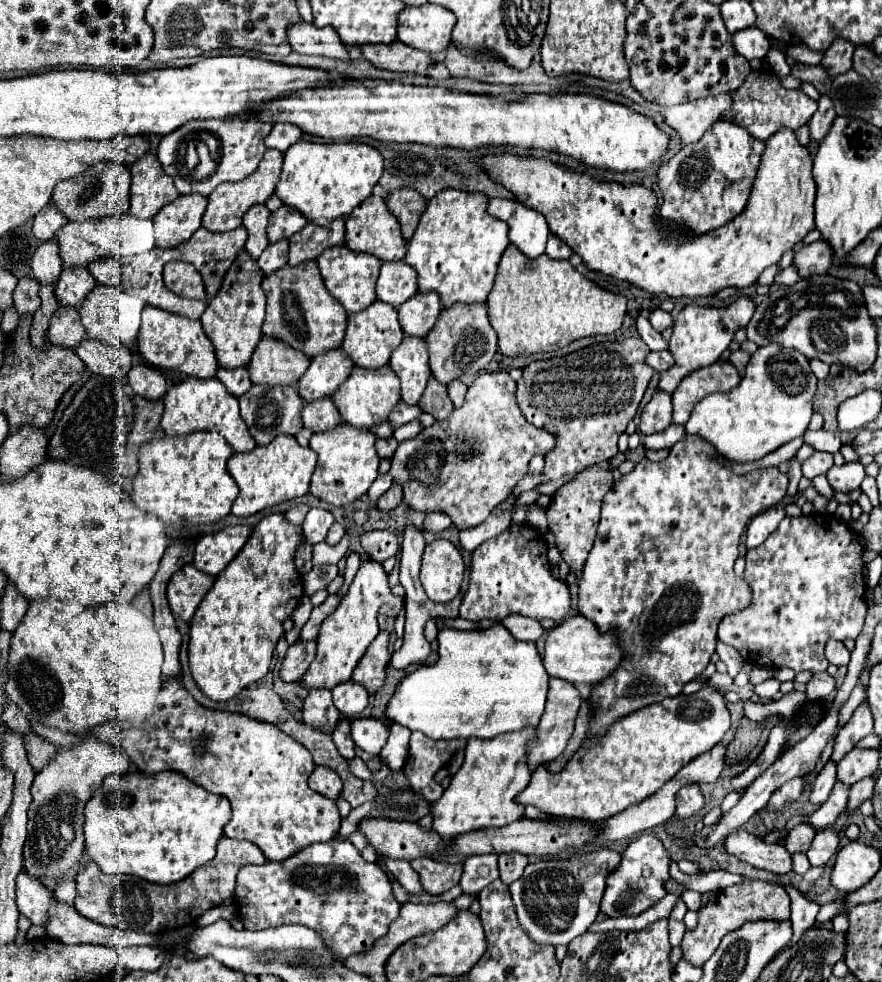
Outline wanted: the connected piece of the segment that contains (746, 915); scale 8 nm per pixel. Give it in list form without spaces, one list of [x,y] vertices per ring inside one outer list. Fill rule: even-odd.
[[[744,880],[742,884],[736,884],[730,890],[724,890],[716,902],[710,902],[698,910],[698,928],[694,932],[686,932],[682,940],[684,958],[692,962],[694,966],[702,966],[716,952],[720,940],[728,932],[738,930],[744,922],[748,920],[784,922],[788,918],[790,918],[790,898],[782,886],[762,882],[762,880]]]

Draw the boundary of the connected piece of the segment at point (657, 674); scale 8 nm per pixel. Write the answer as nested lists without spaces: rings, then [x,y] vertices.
[[[688,436],[686,440],[680,440],[672,450],[670,456],[662,462],[650,462],[648,458],[644,458],[642,462],[636,464],[636,468],[630,474],[624,474],[620,480],[616,480],[612,484],[612,488],[606,492],[604,500],[602,500],[602,516],[600,516],[600,524],[598,524],[598,536],[594,542],[594,548],[590,550],[590,556],[586,560],[586,566],[582,570],[582,578],[578,582],[578,612],[592,620],[598,626],[600,634],[606,632],[616,632],[618,636],[618,644],[622,648],[622,662],[618,664],[618,668],[604,678],[602,682],[598,682],[588,698],[590,704],[590,728],[586,732],[586,740],[590,740],[592,736],[600,736],[606,734],[606,730],[620,720],[626,714],[632,714],[632,710],[640,710],[644,706],[662,702],[664,698],[674,698],[682,692],[682,688],[694,680],[696,676],[700,676],[708,662],[710,656],[716,650],[716,628],[720,624],[720,620],[726,614],[736,614],[742,612],[744,608],[748,608],[748,604],[752,602],[752,590],[748,586],[748,582],[744,578],[738,578],[734,574],[734,560],[738,558],[738,544],[740,544],[740,536],[744,534],[750,518],[754,518],[756,514],[762,514],[766,510],[770,510],[772,506],[776,506],[784,496],[786,496],[786,488],[788,488],[788,476],[782,474],[776,466],[774,468],[764,468],[764,470],[756,470],[752,474],[746,476],[738,476],[732,470],[728,470],[724,466],[724,462],[728,462],[726,458],[720,458],[720,454],[716,454],[716,450],[712,450],[712,446],[708,446],[706,442],[700,442],[700,438],[692,438]]]

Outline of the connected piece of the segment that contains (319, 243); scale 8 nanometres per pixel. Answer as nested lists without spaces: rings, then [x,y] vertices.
[[[338,218],[328,226],[328,230],[320,230],[320,226],[306,224],[300,232],[290,238],[288,264],[298,266],[308,260],[316,260],[326,248],[344,244],[344,218]]]

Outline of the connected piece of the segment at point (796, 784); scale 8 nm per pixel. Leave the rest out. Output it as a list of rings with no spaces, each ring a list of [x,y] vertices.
[[[794,778],[794,780],[790,780],[790,782],[786,782],[784,786],[780,786],[774,794],[772,794],[772,798],[770,798],[770,806],[772,808],[776,808],[776,810],[780,810],[780,808],[784,808],[784,806],[788,806],[790,802],[794,802],[800,794],[802,794],[802,788],[804,788],[804,778]]]

